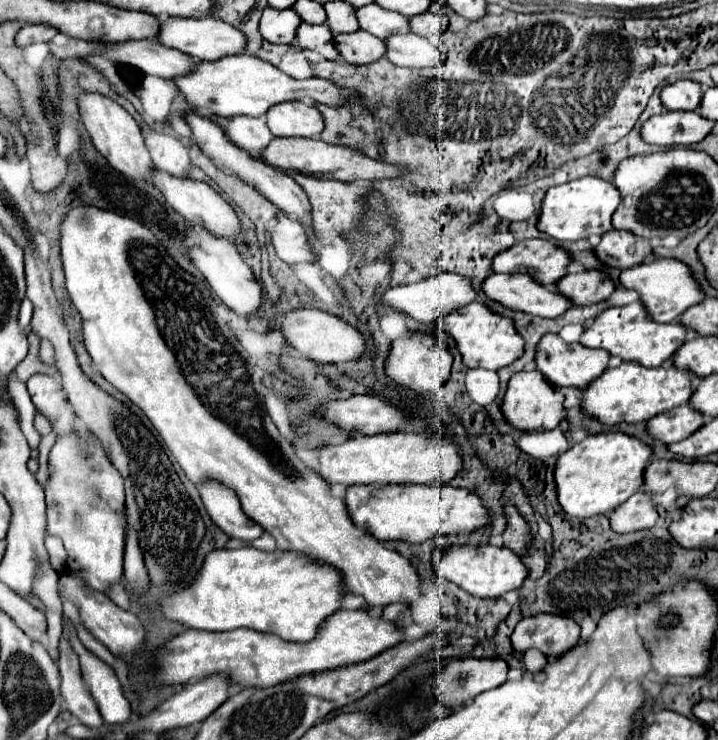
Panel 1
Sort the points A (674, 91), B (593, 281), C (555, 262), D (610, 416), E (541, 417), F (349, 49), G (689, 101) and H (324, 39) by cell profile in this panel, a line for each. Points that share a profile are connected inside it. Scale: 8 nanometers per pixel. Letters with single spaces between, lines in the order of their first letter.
A G
B
C
D
E
F
H

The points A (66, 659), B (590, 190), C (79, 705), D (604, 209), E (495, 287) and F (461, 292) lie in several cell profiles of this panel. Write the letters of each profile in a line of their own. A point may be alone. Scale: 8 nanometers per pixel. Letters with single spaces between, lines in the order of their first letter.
A C
B D
E
F

